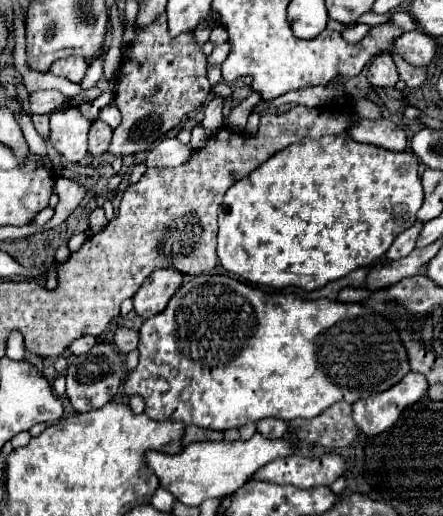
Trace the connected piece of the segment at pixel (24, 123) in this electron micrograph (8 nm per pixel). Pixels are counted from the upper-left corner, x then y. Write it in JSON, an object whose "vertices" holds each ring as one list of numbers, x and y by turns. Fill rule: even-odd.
{"vertices":[[18,103,18,107,20,107,20,111,16,117,20,118,18,123,20,123,20,127,22,127,22,133,24,133,24,137,26,137,26,143,28,143,28,147,30,147,30,151,32,151,34,155,38,155,38,157,48,157,46,141,44,141,44,139,38,135,38,131,34,129,32,119,30,119,26,111,22,109,22,103]]}

